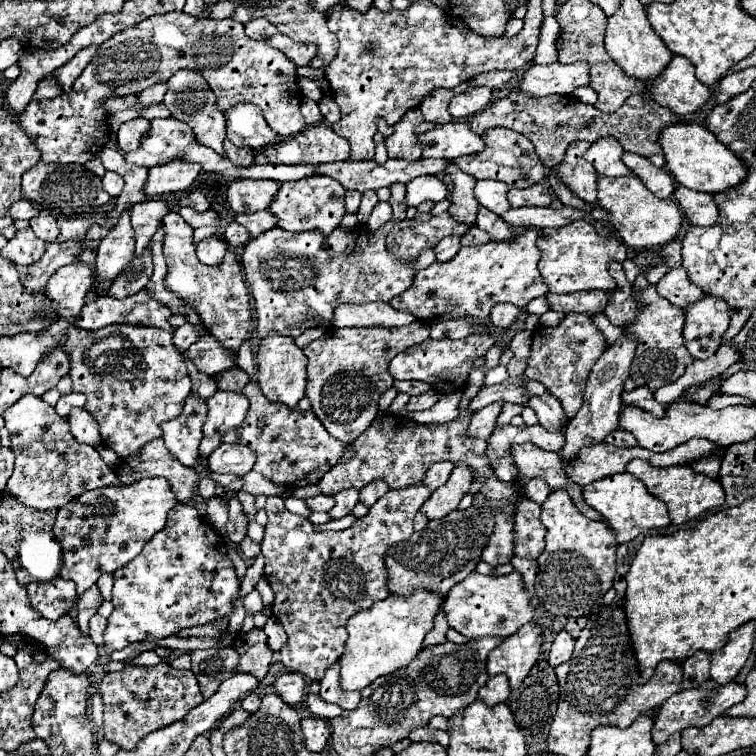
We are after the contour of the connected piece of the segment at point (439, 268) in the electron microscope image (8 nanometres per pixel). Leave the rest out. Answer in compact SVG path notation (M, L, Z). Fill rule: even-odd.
M523 228L511 240L487 242L481 246L463 246L449 262L433 262L429 268L419 270L413 284L391 300L391 306L427 320L429 324L469 316L489 324L489 312L497 302L511 302L519 308L537 296L547 294L547 284L537 270L539 264L539 228Z

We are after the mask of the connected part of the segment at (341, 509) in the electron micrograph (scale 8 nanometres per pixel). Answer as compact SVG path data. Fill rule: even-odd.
M359 490L339 492L339 494L335 494L335 506L329 510L329 516L331 518L343 518L343 516L351 514L351 510L357 502L359 502Z

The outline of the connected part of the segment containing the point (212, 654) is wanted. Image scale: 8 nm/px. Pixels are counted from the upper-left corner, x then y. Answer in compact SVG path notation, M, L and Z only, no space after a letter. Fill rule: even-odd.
M233 646L227 648L209 648L209 650L193 650L191 652L191 672L197 676L201 686L201 694L211 698L219 684L235 674L239 664L239 654Z

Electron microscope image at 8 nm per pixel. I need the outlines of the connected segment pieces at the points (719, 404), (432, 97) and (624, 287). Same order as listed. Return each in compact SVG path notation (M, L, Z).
M715 394L707 400L709 408L725 408L725 406L731 406L731 404L755 404L755 402L741 398L741 396L723 396L723 394Z
M459 84L459 90L445 90L445 88L437 88L435 92L427 94L423 100L421 100L421 112L423 112L423 118L427 122L437 122L437 124L445 124L445 122L451 122L451 114L447 112L447 104L453 96L465 92L469 88L469 84Z
M611 264L611 276L617 280L619 290L615 290L613 298L609 300L605 314L607 318L615 324L625 328L629 322L635 320L635 312L637 312L637 304L633 302L633 292L631 292L631 284L627 282L621 264Z

